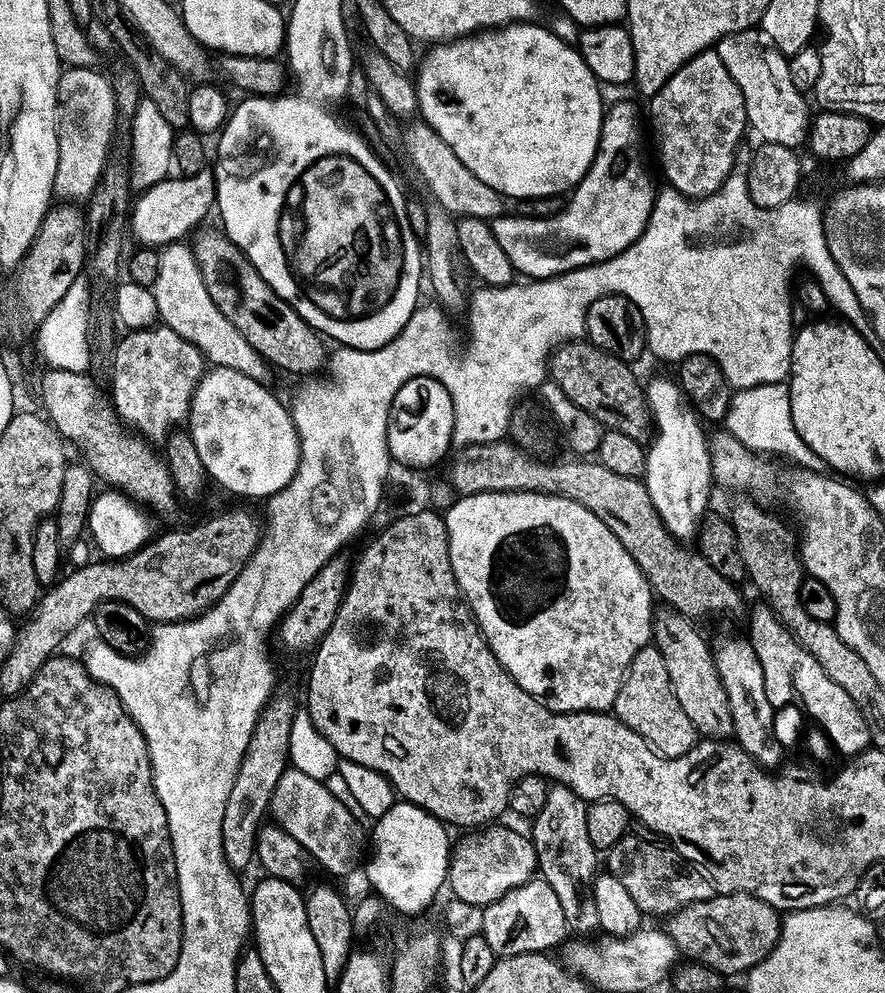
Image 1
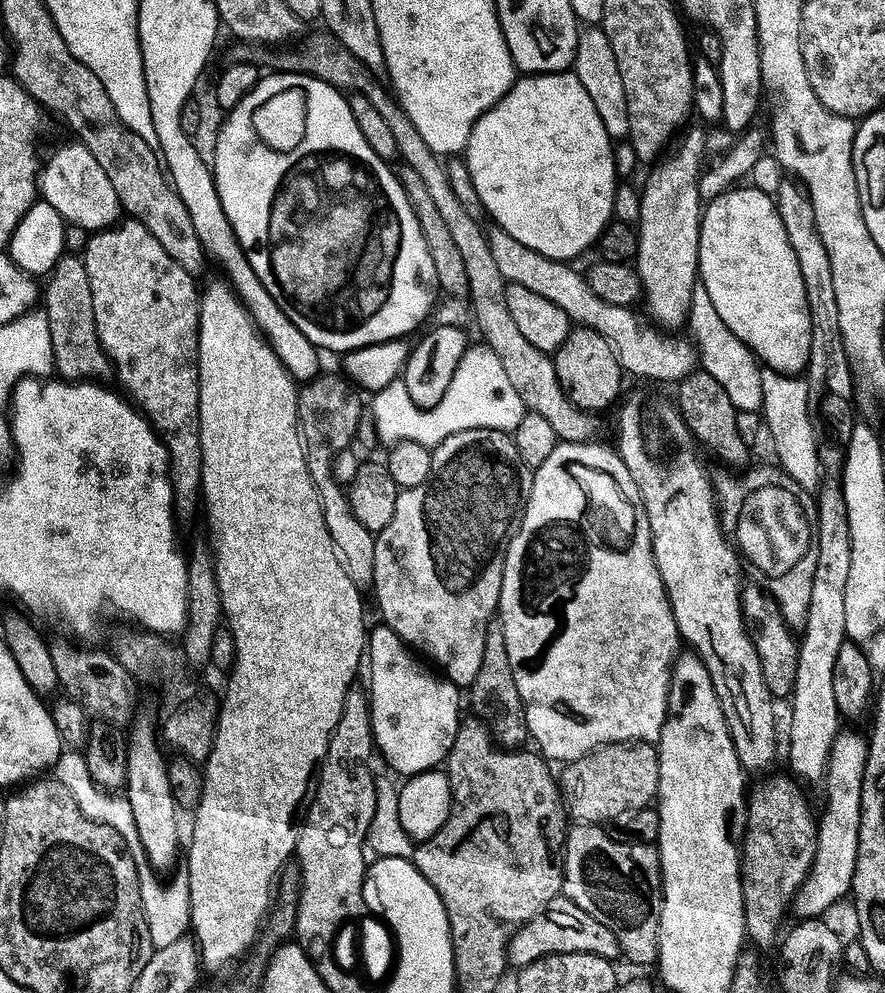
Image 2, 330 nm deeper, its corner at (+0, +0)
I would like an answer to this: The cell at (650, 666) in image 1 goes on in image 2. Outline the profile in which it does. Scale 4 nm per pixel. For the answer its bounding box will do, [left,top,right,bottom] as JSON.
[558,744,660,826]

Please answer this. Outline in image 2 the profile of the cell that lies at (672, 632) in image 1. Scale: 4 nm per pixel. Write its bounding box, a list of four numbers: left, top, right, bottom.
[740,774,818,949]

